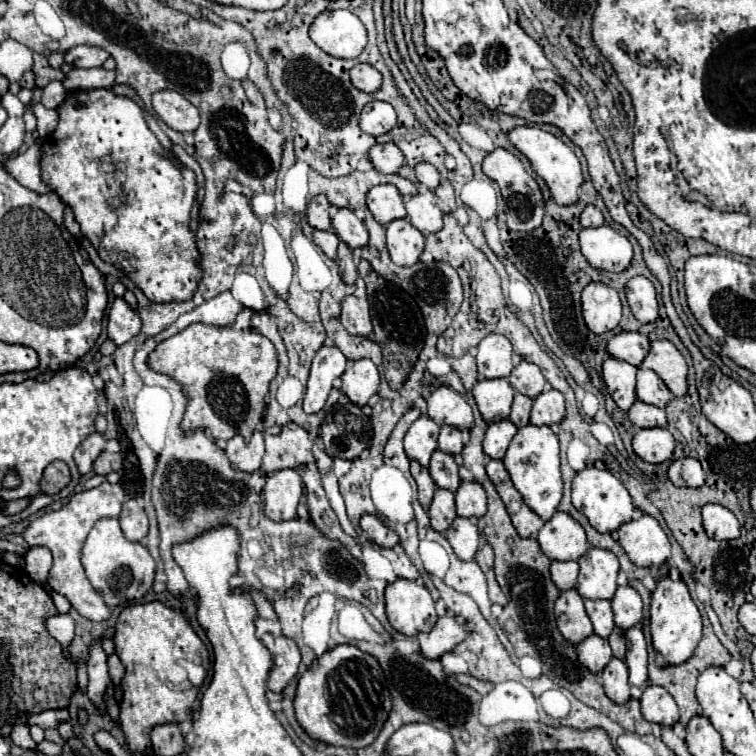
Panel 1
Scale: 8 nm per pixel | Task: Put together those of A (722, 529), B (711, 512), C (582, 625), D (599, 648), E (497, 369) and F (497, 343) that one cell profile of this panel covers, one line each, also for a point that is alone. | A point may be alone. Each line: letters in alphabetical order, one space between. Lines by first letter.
A B
C
D
E F

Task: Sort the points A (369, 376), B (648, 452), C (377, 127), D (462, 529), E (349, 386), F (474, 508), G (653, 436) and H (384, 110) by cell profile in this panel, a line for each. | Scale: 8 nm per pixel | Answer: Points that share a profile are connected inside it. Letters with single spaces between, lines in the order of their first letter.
A E
B G
C H
D
F

